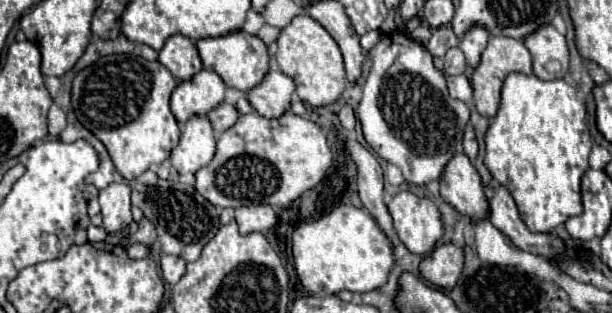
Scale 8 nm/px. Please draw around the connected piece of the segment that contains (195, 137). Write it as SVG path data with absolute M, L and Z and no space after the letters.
M194 114L182 128L180 142L172 150L170 162L178 174L196 172L206 166L216 150L216 134L206 114Z

